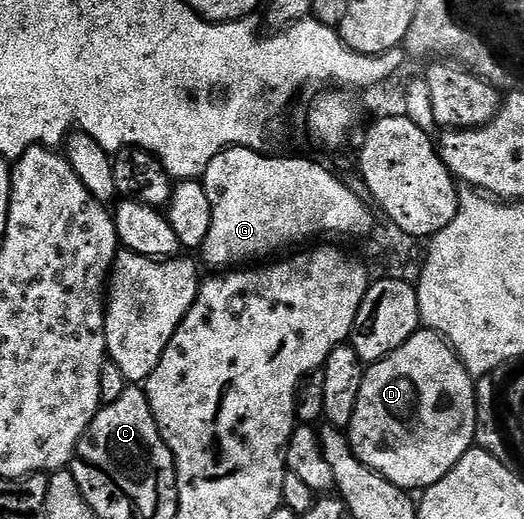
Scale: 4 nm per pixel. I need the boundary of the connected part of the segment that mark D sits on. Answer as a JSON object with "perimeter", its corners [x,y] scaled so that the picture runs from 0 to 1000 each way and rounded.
{"perimeter":[[[800,636],[771,659],[746,686],[735,686],[719,701],[697,711],[687,744],[687,767],[679,775],[676,803],[664,827],[668,857],[712,909],[723,909],[758,940],[811,944],[847,921],[885,882],[885,875],[906,861],[908,759],[906,726],[882,703],[859,661],[836,640]]]}

